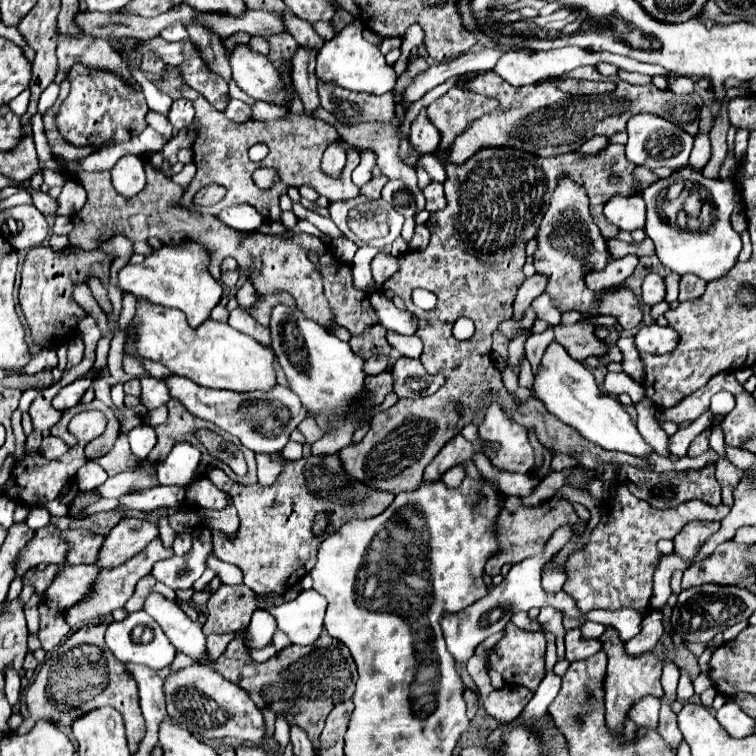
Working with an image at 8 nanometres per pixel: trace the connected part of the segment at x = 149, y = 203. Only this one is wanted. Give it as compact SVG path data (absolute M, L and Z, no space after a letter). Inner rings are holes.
M146 164L146 186L140 194L136 194L132 200L126 200L120 196L112 182L110 172L94 172L94 174L78 174L74 176L76 182L80 182L88 194L88 200L80 212L72 216L74 228L68 234L70 246L82 248L82 250L94 250L100 240L106 240L114 234L126 236L130 242L148 240L148 238L160 238L162 244L178 244L184 238L192 238L204 246L208 246L212 254L210 262L210 274L214 280L220 280L220 264L224 258L232 256L238 262L238 268L246 274L248 280L252 280L254 288L260 294L272 294L276 290L286 290L294 296L298 310L312 318L318 324L330 326L334 322L334 316L328 308L328 302L322 292L322 272L318 266L308 258L310 252L316 252L320 256L321 265L329 265L334 261L330 250L322 244L320 238L310 234L296 234L296 236L280 236L280 234L242 234L230 226L226 226L220 218L212 214L196 214L188 210L176 208L176 200L182 196L182 188L174 184L170 178L166 178L160 170L154 170Z

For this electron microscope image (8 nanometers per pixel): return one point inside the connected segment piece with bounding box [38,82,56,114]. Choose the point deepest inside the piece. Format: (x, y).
(46, 100)

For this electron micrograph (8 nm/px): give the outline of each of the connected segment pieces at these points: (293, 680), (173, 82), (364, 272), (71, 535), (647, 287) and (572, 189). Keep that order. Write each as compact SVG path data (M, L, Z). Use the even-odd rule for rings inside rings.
M326 630L320 638L310 646L290 644L272 656L268 662L258 664L252 656L244 650L240 640L232 640L224 654L214 660L214 668L228 680L240 684L248 690L252 702L262 710L274 710L276 714L284 714L288 724L298 724L310 738L312 748L320 750L320 732L324 728L324 720L334 708L336 702L348 700L354 694L354 686L358 680L356 664L352 658L346 658L346 646L328 636Z
M172 68L172 70L166 70L162 74L162 80L158 84L160 92L168 94L172 100L178 100L178 98L188 98L192 100L194 108L196 108L196 120L198 120L198 138L192 146L192 152L194 152L194 164L196 164L196 176L194 180L190 182L190 186L186 188L182 200L180 200L180 206L182 208L188 208L192 206L192 198L194 194L208 186L208 184L220 184L228 190L226 194L226 206L232 206L232 204L240 204L240 202L246 202L250 206L254 206L266 220L274 222L280 218L280 206L278 206L278 196L286 192L288 186L302 186L302 184L308 184L319 194L319 197L326 197L330 202L338 200L350 200L350 198L356 198L358 196L358 186L352 182L350 174L352 170L358 166L360 162L360 156L358 152L348 146L348 162L342 170L342 174L338 178L332 178L328 176L326 172L322 172L320 168L320 160L322 160L322 154L326 150L326 146L338 138L338 132L334 126L322 122L322 120L316 120L312 116L294 116L294 114L288 114L288 118L282 118L280 122L256 122L256 120L250 120L250 122L244 122L244 124L236 124L232 120L228 120L222 112L218 112L216 108L210 106L210 102L196 90L192 90L188 84L180 82L180 76L178 76L178 68ZM256 142L262 142L266 146L270 146L270 154L266 160L262 162L252 162L248 158L248 148L250 144L256 144ZM254 168L274 168L278 170L280 174L280 182L276 182L270 190L260 190L254 180L252 180L252 172Z
M362 246L358 248L354 260L352 260L352 278L354 278L354 288L360 292L374 292L376 284L374 278L370 276L370 260L378 254L380 250L372 250L372 246Z
M72 530L60 532L62 540L68 544L66 562L68 564L94 564L96 562L96 550L100 550L100 542L104 542L104 536L78 536Z
M648 274L642 284L642 302L648 306L654 306L664 300L664 294L666 294L664 278L660 278L658 274Z
M568 174L558 176L558 184L550 198L550 206L536 232L536 242L538 246L534 252L534 266L538 274L548 278L546 294L550 294L552 300L558 304L556 308L560 310L560 314L570 310L582 314L608 314L616 318L618 324L626 330L640 324L642 310L630 288L614 286L594 292L584 284L586 274L604 270L610 264L612 256L608 250L608 240L600 234L598 226L590 216L590 204L584 186L574 182Z

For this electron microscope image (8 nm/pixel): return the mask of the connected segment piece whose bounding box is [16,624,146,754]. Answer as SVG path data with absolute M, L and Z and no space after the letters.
M86 624L78 628L62 646L50 652L46 662L42 664L36 680L26 692L30 716L18 726L18 734L26 734L36 720L52 718L52 722L72 724L80 714L86 714L88 710L100 708L100 706L112 706L116 708L126 724L126 736L128 736L128 748L134 754L138 744L142 742L146 734L144 718L138 706L138 694L136 694L136 682L128 678L128 672L124 670L124 664L120 664L116 658L112 658L112 652L104 646L104 630L106 624Z

